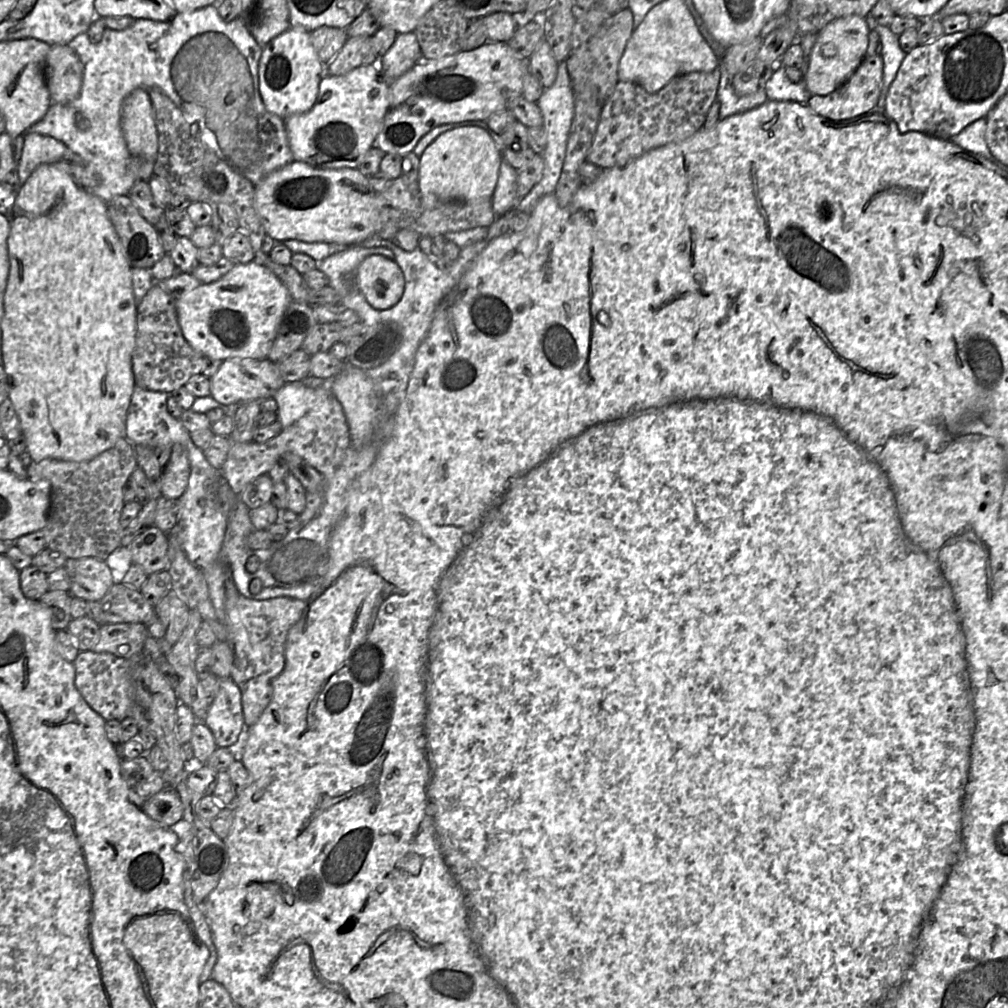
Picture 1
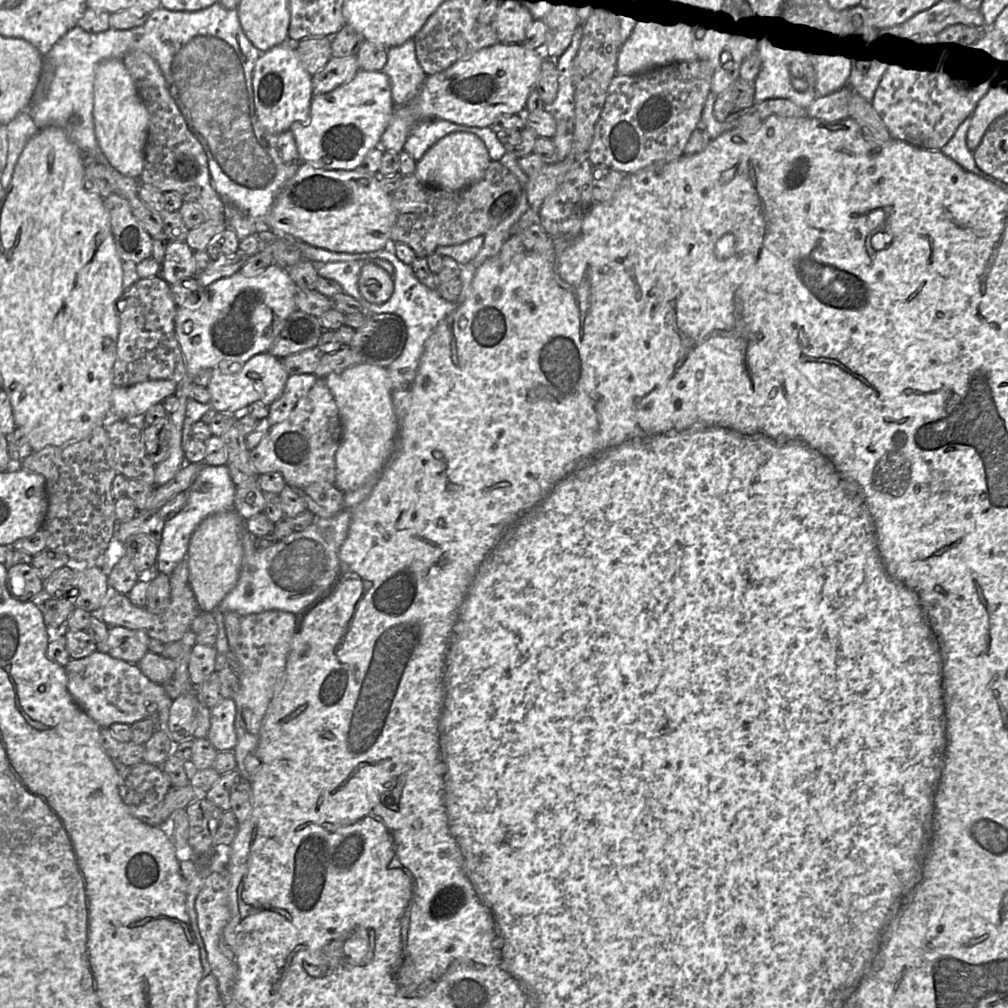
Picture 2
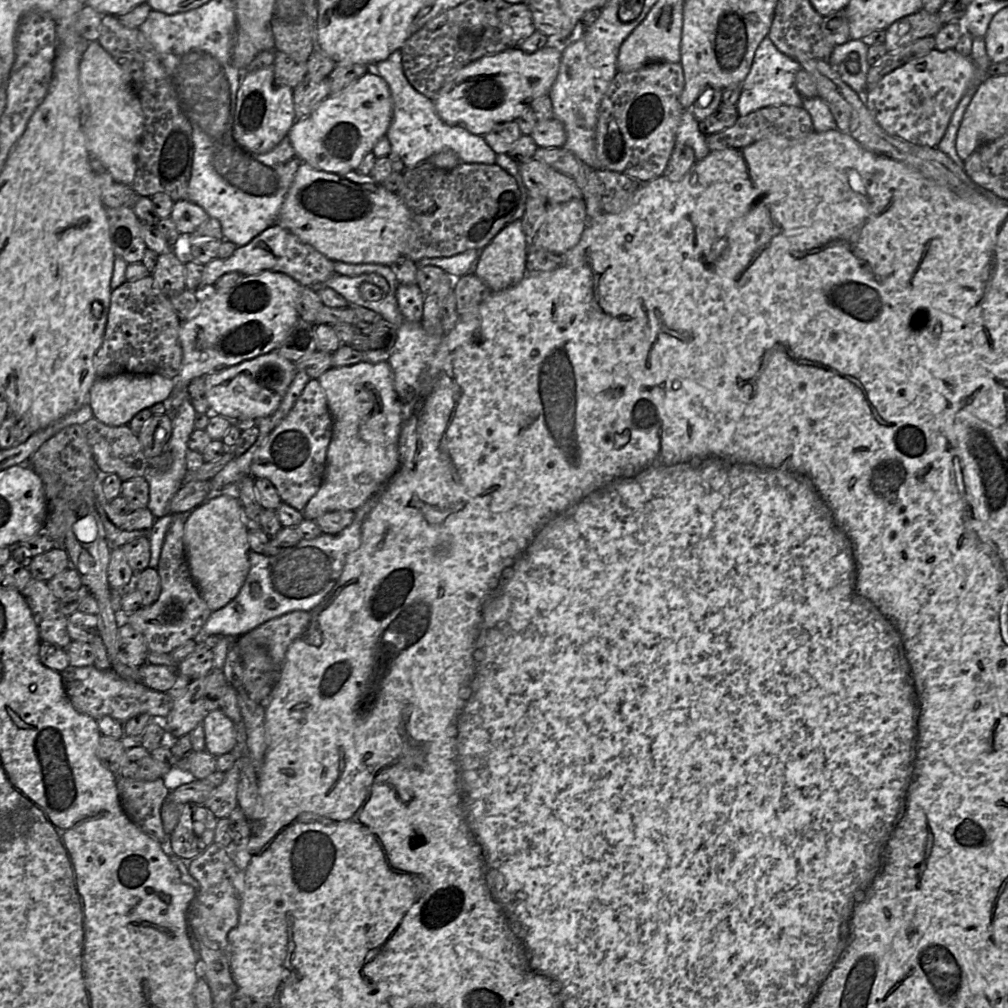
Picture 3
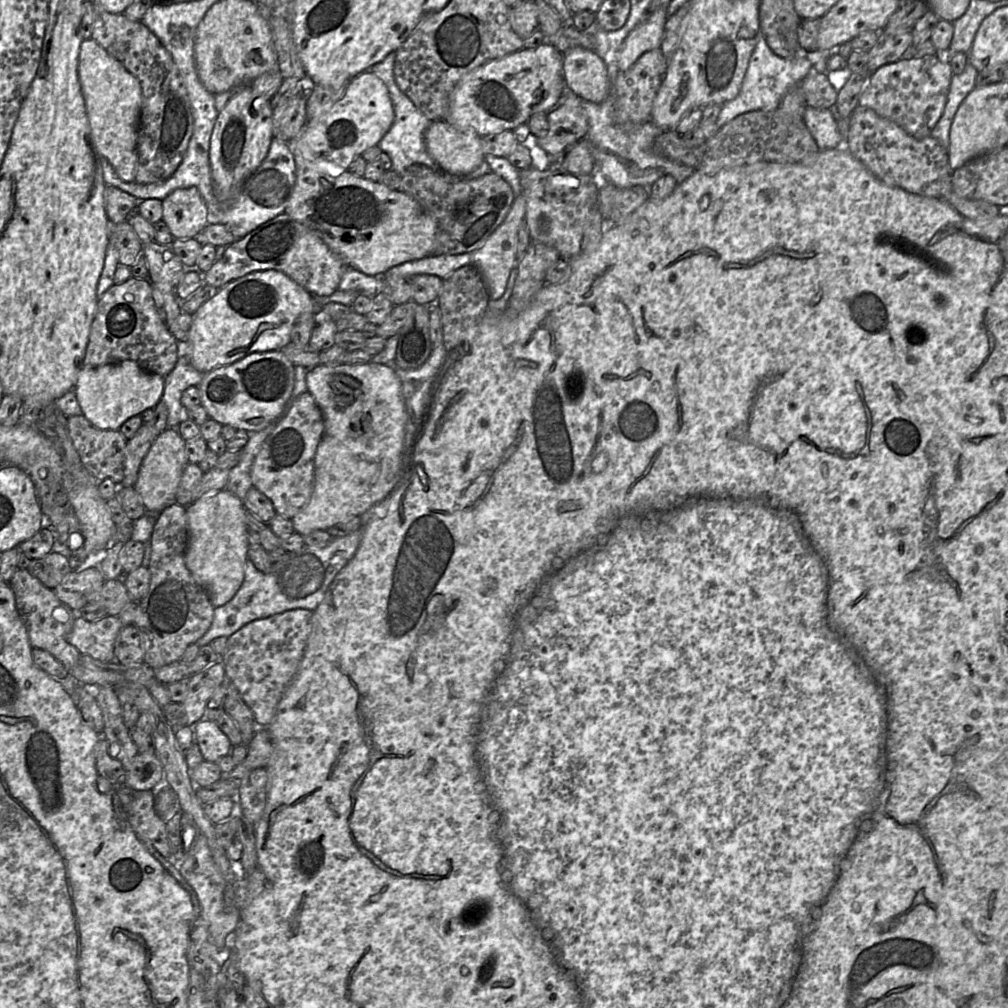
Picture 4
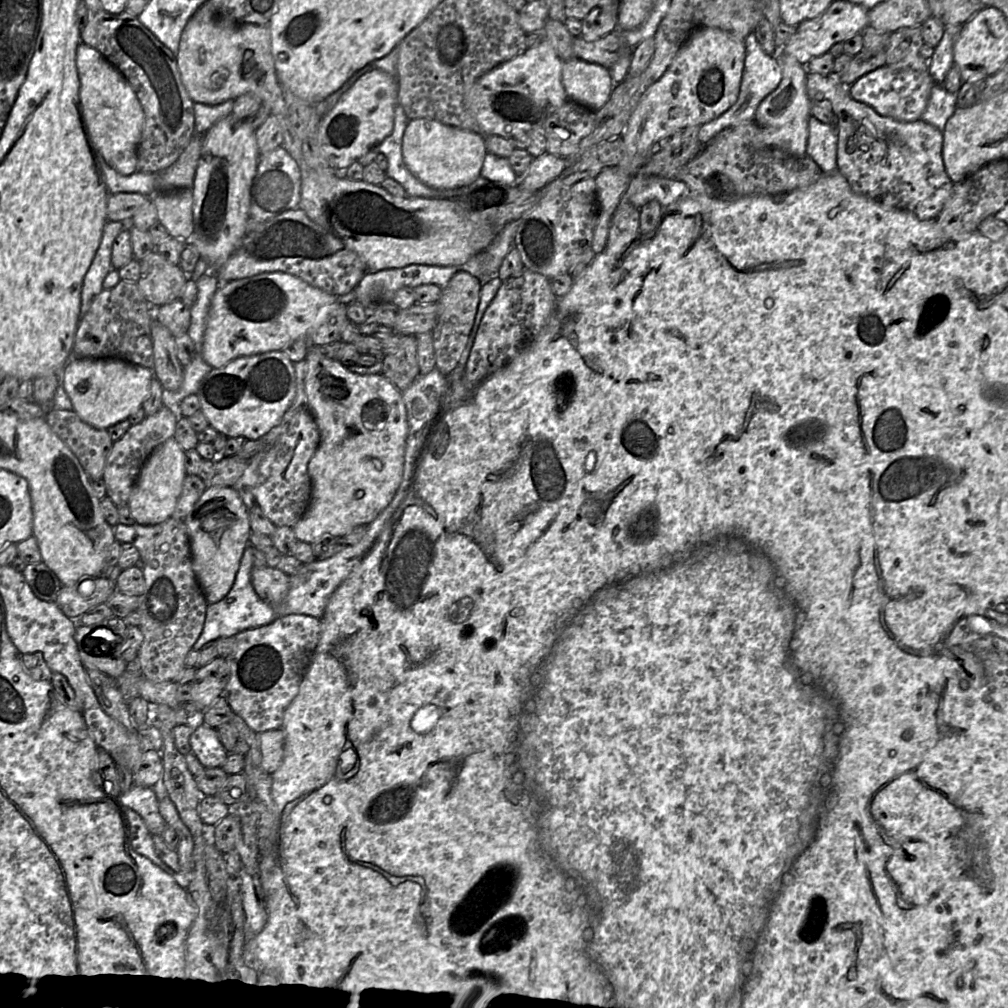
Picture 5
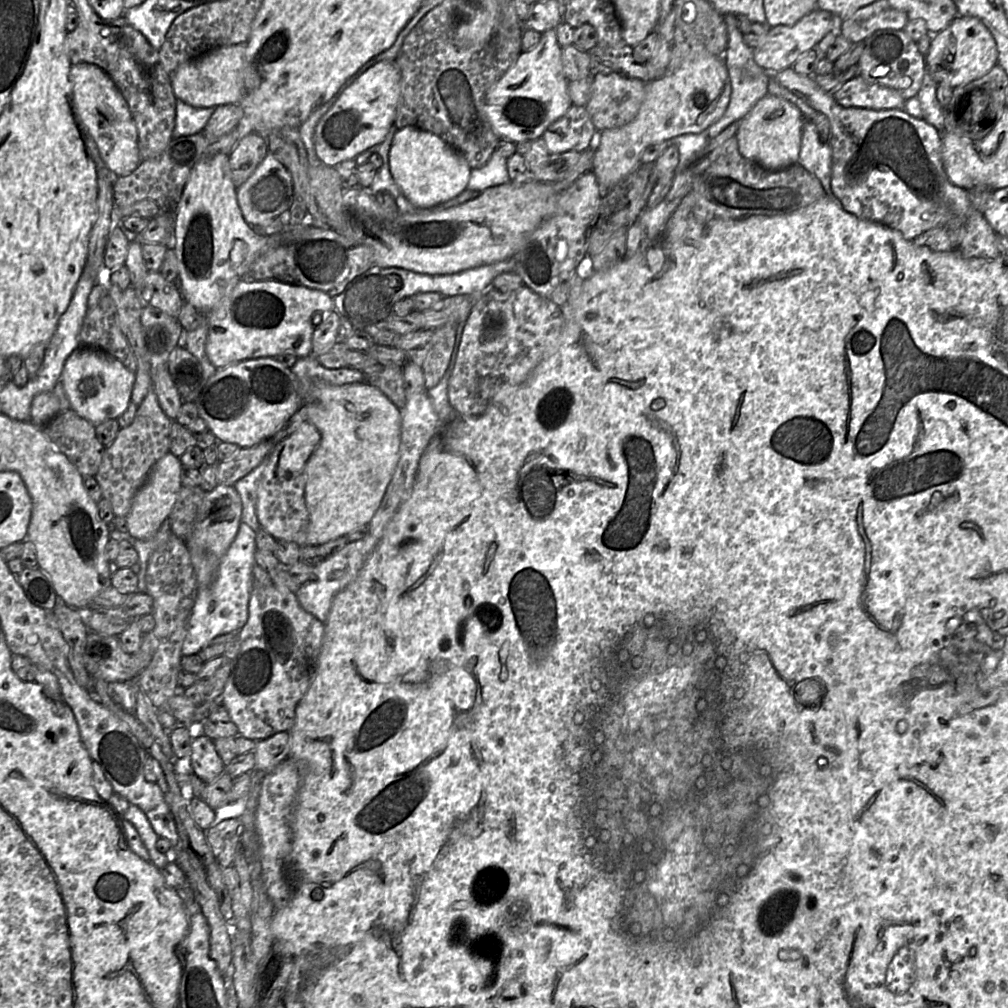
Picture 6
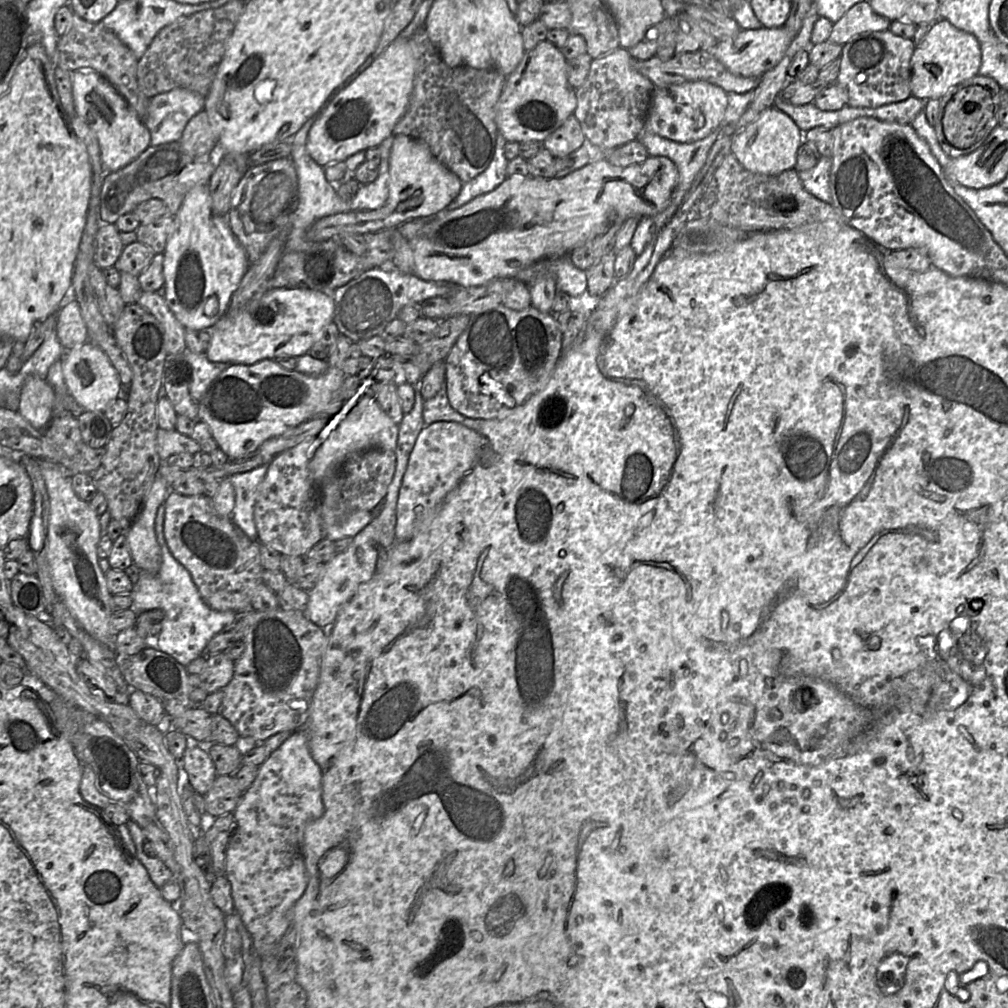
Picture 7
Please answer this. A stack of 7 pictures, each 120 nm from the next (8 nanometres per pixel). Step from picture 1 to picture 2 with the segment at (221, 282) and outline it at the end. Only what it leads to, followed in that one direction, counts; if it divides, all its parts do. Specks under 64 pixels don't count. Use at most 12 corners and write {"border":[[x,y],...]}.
{"border":[[272,265],[176,308],[183,384],[268,352],[297,286]]}

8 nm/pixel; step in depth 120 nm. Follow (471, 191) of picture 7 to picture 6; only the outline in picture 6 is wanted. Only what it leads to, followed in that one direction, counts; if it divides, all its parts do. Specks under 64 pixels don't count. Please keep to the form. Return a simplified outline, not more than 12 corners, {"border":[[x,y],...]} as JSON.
{"border":[[496,149],[471,171],[466,189],[483,192],[511,180]]}

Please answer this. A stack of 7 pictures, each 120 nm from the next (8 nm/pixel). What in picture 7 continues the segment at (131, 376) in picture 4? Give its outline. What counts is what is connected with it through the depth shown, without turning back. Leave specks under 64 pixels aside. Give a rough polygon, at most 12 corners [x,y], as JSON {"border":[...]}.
{"border":[[89,341],[65,351],[62,372],[85,411],[103,412],[122,384]]}

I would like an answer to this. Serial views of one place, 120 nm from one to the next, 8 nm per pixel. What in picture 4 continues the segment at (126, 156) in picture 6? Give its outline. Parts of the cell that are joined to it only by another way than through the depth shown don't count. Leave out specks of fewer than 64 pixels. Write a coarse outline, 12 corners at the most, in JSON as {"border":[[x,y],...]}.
{"border":[[90,38],[78,78],[94,152],[137,169],[138,80]]}

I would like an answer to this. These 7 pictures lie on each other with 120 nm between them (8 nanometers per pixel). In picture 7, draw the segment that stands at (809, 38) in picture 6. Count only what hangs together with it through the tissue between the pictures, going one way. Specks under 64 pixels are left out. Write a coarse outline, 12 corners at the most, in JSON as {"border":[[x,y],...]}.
{"border":[[783,26],[741,30],[712,54],[731,73],[759,78],[793,38]]}

